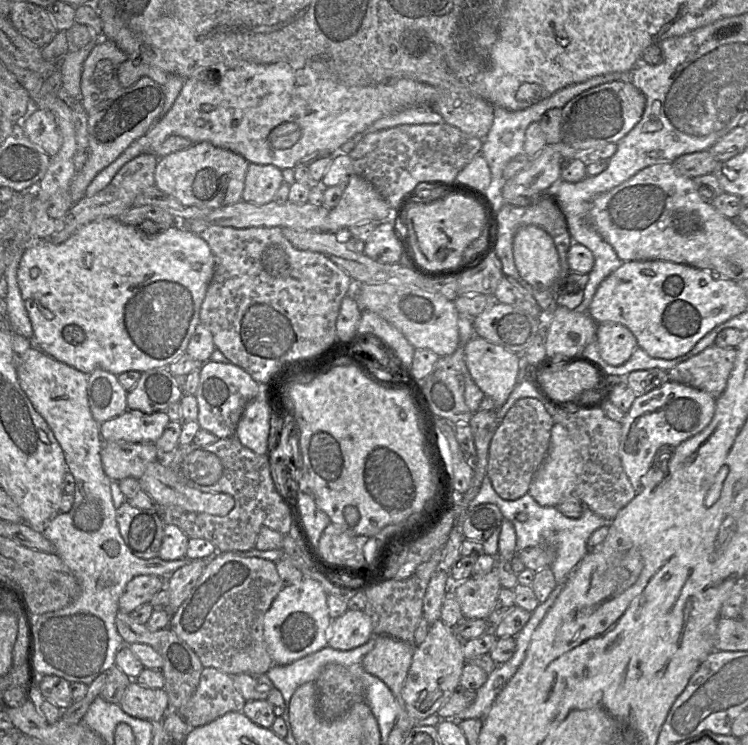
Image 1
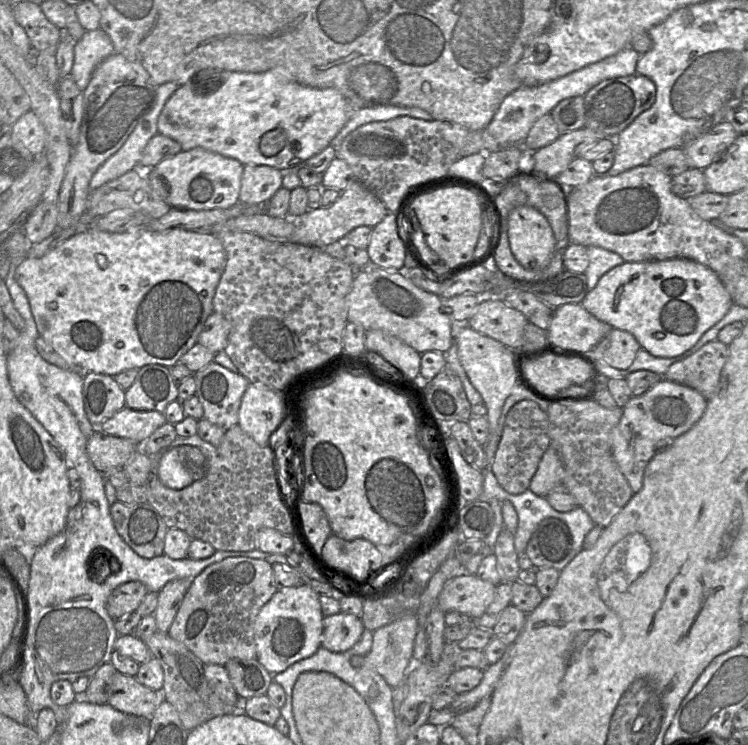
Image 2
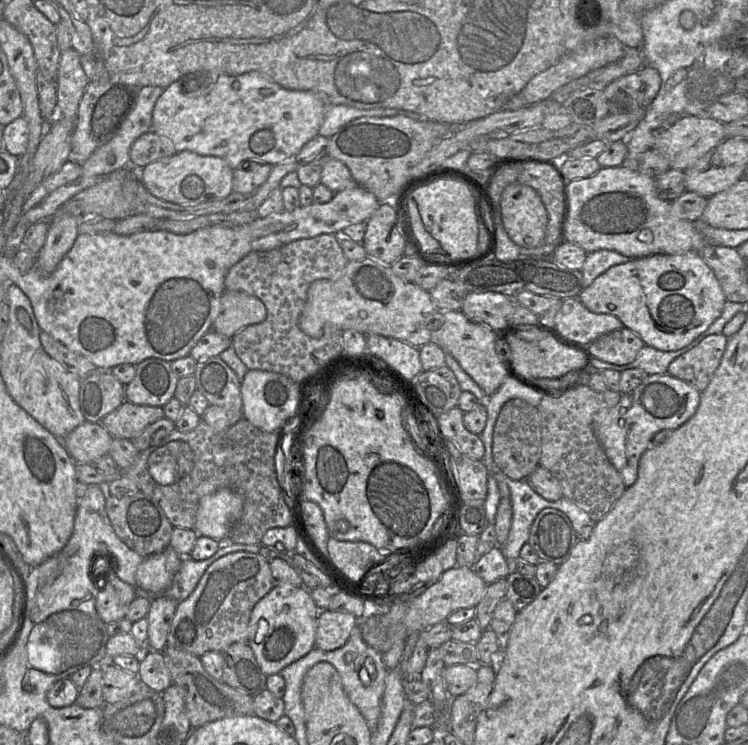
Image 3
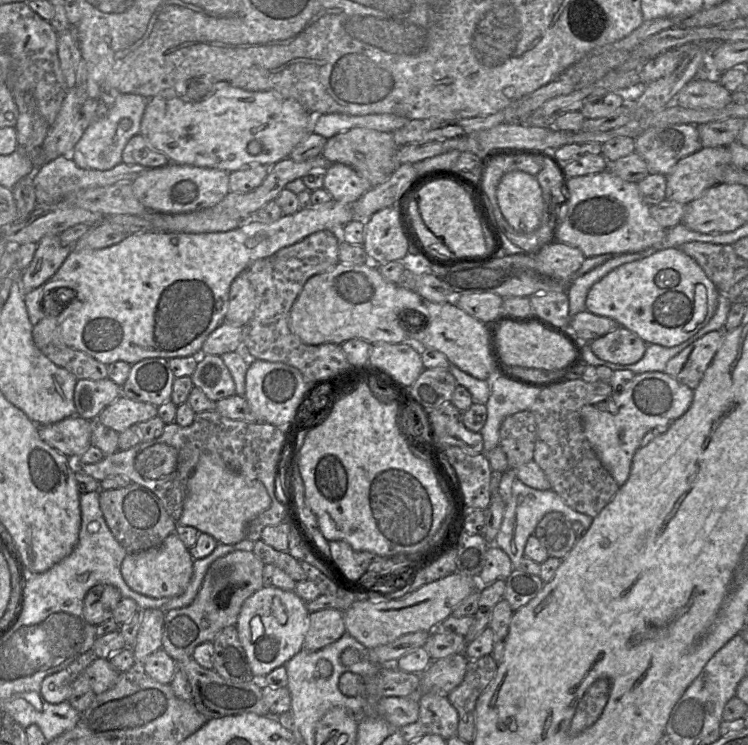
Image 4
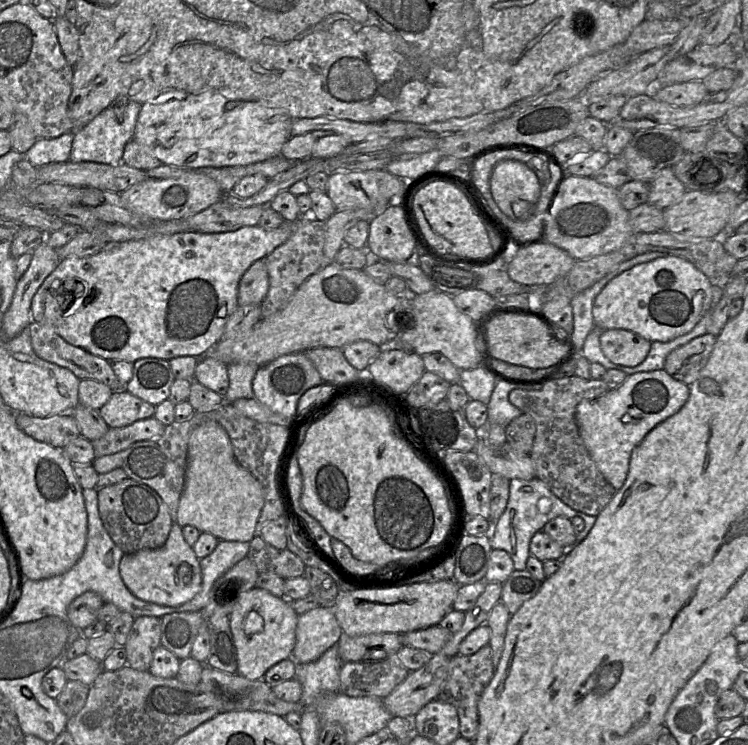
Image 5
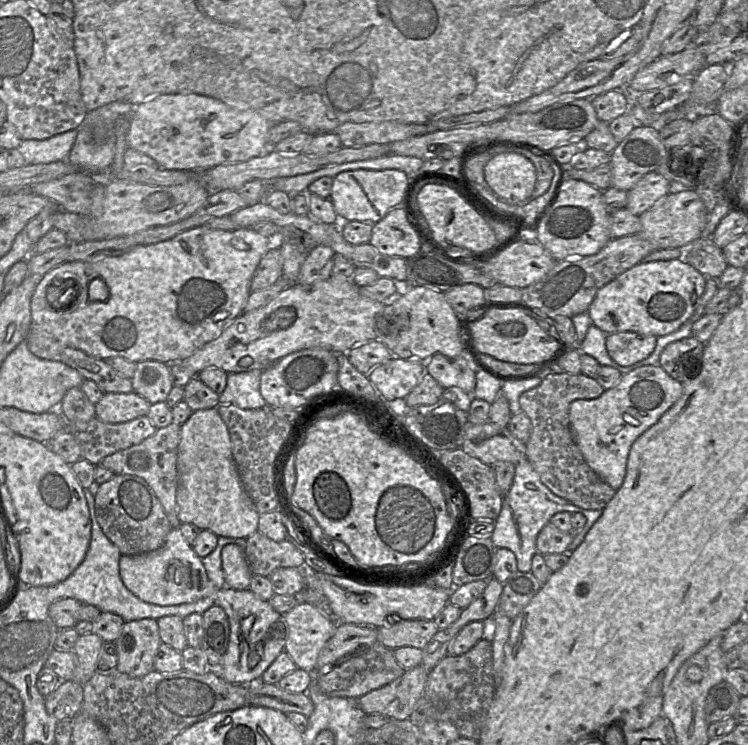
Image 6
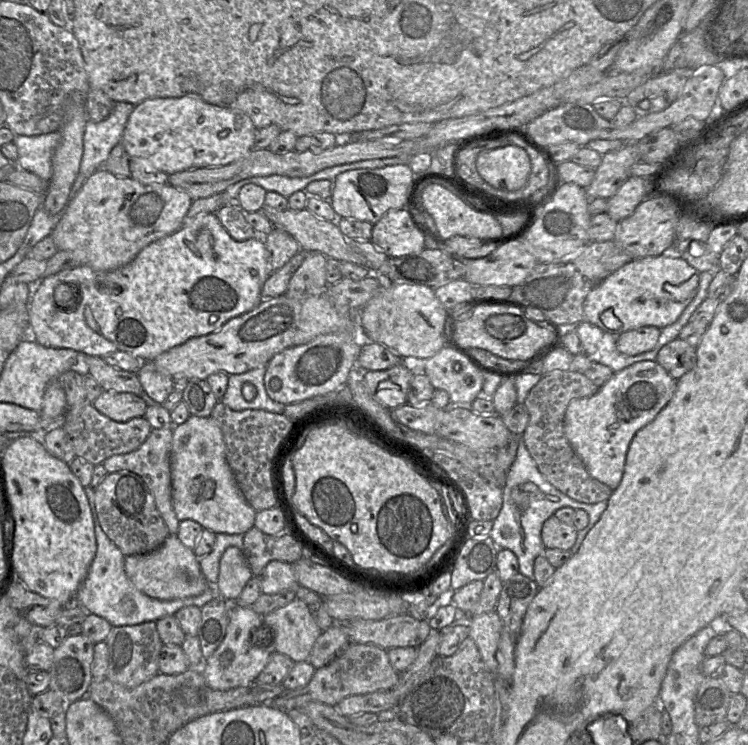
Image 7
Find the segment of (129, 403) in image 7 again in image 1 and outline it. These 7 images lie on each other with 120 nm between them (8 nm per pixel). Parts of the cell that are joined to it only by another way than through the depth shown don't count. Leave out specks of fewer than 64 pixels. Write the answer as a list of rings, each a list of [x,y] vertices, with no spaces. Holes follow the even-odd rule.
[[[126,410],[119,416],[99,424],[99,432],[103,442],[125,441],[155,444],[169,421],[166,412],[146,414]]]

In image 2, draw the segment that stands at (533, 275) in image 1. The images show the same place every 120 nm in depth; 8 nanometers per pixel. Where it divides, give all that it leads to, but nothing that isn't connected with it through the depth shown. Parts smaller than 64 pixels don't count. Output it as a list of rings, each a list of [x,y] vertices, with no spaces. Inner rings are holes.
[[[526,205],[510,212],[508,240],[517,262],[529,270],[546,267],[555,249],[555,238],[546,217]]]

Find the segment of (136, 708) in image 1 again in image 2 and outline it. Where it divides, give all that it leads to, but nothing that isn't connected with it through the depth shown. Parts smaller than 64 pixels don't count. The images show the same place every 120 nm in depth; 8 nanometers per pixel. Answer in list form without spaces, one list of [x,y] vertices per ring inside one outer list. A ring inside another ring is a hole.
[[[118,671],[113,677],[109,705],[118,711],[150,721],[161,701],[161,693],[142,685],[136,677]]]

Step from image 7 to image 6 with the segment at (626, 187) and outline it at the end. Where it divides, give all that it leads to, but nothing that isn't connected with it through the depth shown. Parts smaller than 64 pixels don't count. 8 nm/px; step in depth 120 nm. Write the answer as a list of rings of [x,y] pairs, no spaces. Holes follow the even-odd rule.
[[[656,171],[650,172],[628,190],[626,208],[639,216],[670,191],[672,184],[668,179]]]

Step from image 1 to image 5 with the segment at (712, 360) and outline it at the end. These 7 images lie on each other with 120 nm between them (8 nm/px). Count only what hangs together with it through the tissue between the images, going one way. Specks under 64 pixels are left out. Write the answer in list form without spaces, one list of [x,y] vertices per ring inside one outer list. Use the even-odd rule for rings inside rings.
[[[705,333],[671,351],[664,369],[673,378],[689,385],[700,375],[716,342],[713,334]]]

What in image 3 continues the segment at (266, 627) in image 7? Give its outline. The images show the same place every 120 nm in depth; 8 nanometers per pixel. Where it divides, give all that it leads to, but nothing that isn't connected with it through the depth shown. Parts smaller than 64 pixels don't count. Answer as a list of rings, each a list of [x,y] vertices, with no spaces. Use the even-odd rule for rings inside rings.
[[[320,610],[317,617],[315,647],[334,651],[344,646],[358,619],[349,612]]]

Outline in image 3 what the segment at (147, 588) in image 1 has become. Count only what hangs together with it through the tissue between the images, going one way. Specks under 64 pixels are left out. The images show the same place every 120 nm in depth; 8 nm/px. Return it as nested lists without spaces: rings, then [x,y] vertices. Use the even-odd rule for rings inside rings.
[[[113,570],[107,572],[101,583],[95,603],[99,617],[105,624],[124,619],[136,598],[136,588],[121,581]]]

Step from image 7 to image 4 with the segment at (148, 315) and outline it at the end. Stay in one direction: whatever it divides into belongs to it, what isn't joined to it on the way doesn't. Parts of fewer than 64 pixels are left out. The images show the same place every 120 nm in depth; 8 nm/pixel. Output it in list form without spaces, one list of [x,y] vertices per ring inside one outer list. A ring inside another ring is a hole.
[[[333,201],[328,204],[311,206],[307,209],[299,209],[291,215],[283,215],[280,219],[272,223],[262,223],[258,221],[247,221],[244,225],[226,232],[209,232],[209,233],[181,233],[165,231],[148,231],[142,233],[129,234],[119,243],[103,249],[74,249],[72,248],[69,255],[57,270],[57,272],[44,284],[24,295],[24,301],[31,324],[36,325],[44,316],[43,300],[46,294],[64,287],[73,290],[73,298],[64,305],[63,310],[57,316],[59,334],[62,341],[69,347],[82,351],[93,357],[97,361],[109,365],[117,361],[127,362],[134,365],[137,362],[147,358],[176,358],[186,356],[199,356],[202,345],[211,332],[225,321],[226,312],[229,302],[229,290],[233,280],[253,262],[258,259],[267,258],[282,248],[291,246],[307,236],[322,230],[339,231],[355,219],[353,212],[354,203],[343,203]]]

